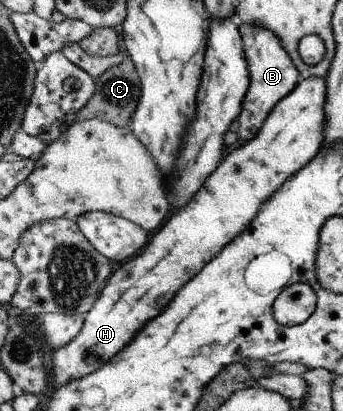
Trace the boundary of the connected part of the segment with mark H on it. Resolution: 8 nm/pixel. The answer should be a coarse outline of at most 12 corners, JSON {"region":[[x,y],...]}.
{"region":[[304,78],[121,265],[51,386],[104,368],[324,146]]}

